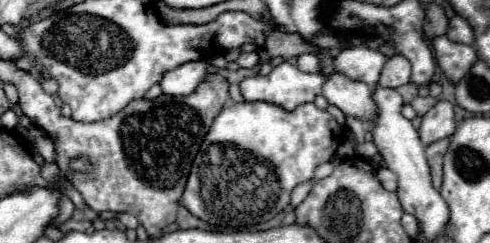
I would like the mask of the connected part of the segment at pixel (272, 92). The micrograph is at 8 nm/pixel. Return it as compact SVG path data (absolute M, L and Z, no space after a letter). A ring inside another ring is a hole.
M281 62L267 76L251 76L241 80L239 88L245 100L271 102L279 104L285 110L295 110L303 102L313 102L321 92L325 76L315 76L301 72L295 64Z

